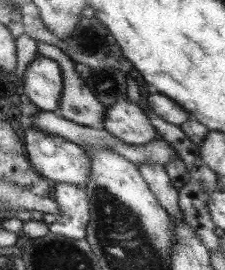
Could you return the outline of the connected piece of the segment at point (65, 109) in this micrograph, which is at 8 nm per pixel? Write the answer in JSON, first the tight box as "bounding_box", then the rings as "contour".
{"bounding_box":[37,41,105,128],"contour":[[[44,41],[37,42],[37,52],[57,62],[62,69],[63,91],[57,114],[66,120],[71,120],[85,127],[102,128],[105,119],[105,106],[96,98],[96,95],[88,88],[85,81],[80,78],[75,69],[76,63],[62,49]]]}

